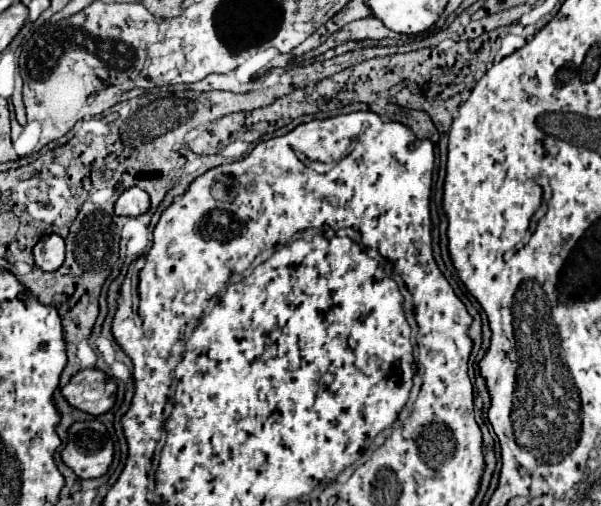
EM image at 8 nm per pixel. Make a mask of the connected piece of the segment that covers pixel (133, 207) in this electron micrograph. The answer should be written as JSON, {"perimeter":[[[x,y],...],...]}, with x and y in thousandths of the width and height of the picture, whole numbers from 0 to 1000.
{"perimeter":[[[216,370],[216,374],[210,374],[210,377],[196,389],[196,397],[193,397],[193,405],[190,405],[193,425],[210,425],[210,429],[236,425],[236,421],[246,417],[246,409],[250,409],[250,389],[246,389],[246,381],[243,381],[240,374],[233,374],[233,370]]]}

